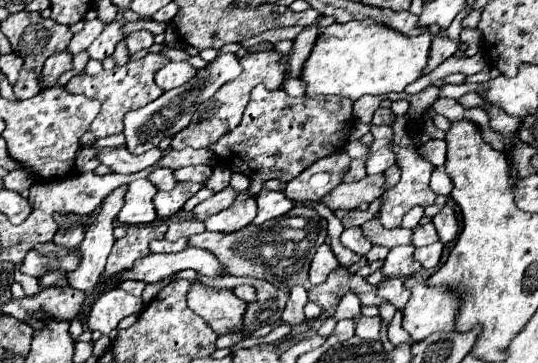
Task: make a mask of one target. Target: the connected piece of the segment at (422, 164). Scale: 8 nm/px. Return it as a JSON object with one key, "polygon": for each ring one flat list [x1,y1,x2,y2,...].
{"polygon":[[414,142,412,146,394,144,392,150,394,150,394,154,398,156,398,168,402,170,402,178,400,178,400,182,398,182,392,190,388,190,386,194,382,194,380,222,382,222,384,228,390,228,390,230,392,230,392,228,398,228,398,224,402,222,402,216,404,216,410,208,414,208,414,206,426,208,426,206,430,206,430,204,434,202,434,198,436,198,436,194,434,194,434,192,430,190,430,186,428,186,430,174,432,174,432,170,434,170,434,166,432,166,426,158,420,156,418,144,416,144,416,142]]}

